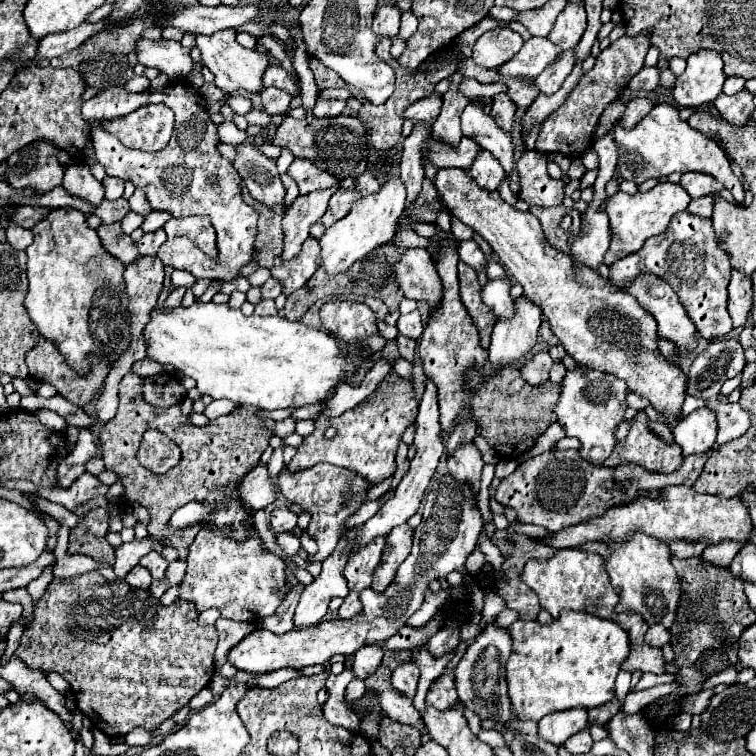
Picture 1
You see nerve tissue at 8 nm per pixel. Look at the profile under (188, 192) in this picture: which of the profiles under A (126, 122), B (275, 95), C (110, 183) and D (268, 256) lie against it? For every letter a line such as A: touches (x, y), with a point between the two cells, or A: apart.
A: touches (128, 114)
B: apart
C: touches (116, 177)
D: touches (255, 239)

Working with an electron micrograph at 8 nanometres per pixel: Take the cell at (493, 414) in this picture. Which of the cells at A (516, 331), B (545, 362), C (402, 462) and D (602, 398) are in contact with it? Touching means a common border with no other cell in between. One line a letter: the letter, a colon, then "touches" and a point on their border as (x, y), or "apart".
A: touches (509, 366)
B: touches (528, 382)
C: apart
D: touches (556, 402)

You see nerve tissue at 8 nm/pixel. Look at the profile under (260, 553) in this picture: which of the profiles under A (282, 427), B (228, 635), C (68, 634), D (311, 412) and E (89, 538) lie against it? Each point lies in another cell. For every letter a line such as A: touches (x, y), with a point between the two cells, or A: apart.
A: apart
B: touches (236, 620)
C: touches (192, 603)
D: apart
E: apart

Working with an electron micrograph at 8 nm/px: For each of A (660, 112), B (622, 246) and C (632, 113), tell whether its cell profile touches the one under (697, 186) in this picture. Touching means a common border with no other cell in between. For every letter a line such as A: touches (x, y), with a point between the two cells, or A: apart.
A: touches (706, 174)
B: touches (685, 190)
C: apart

